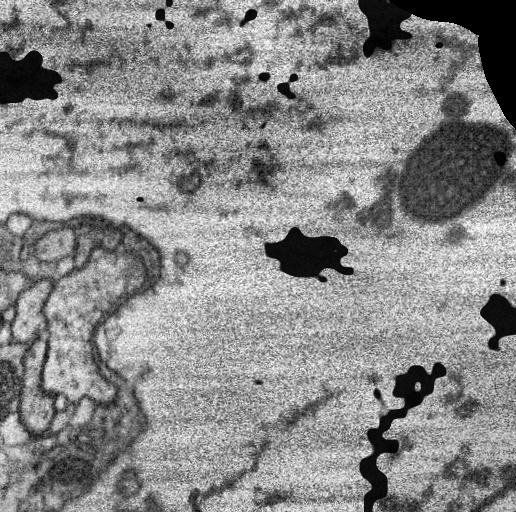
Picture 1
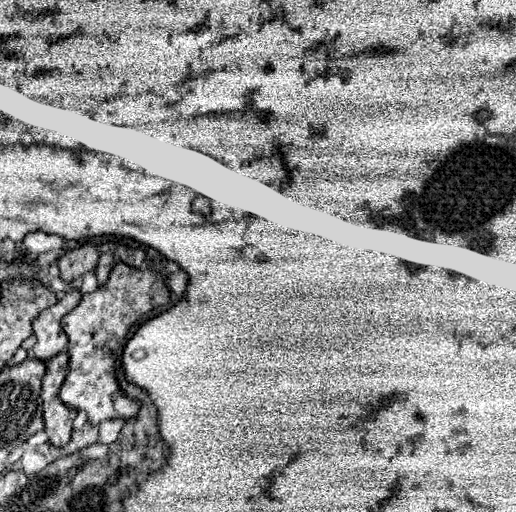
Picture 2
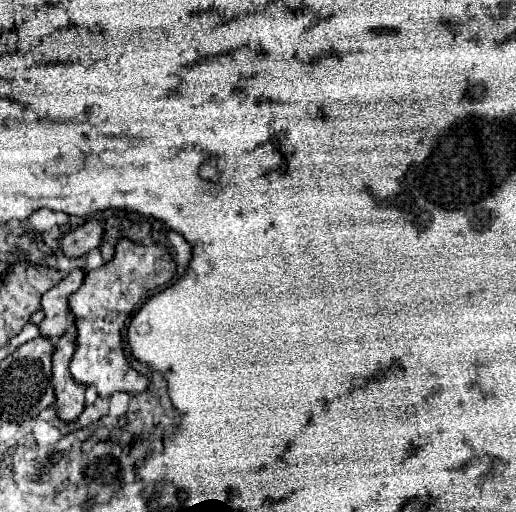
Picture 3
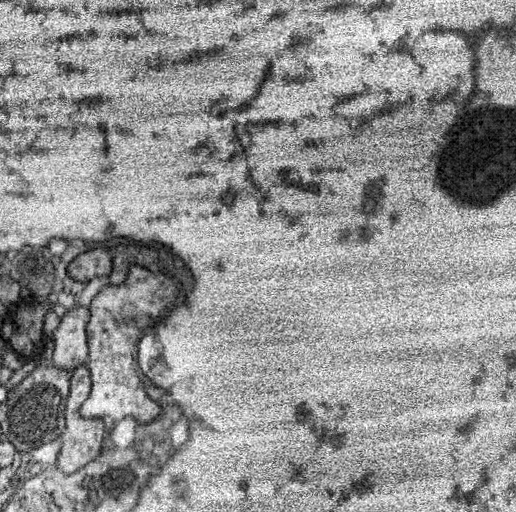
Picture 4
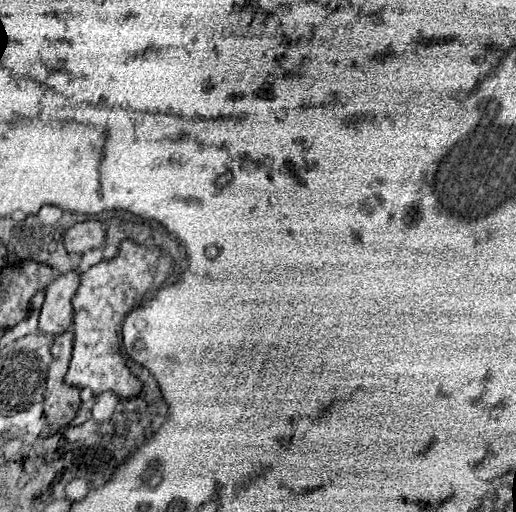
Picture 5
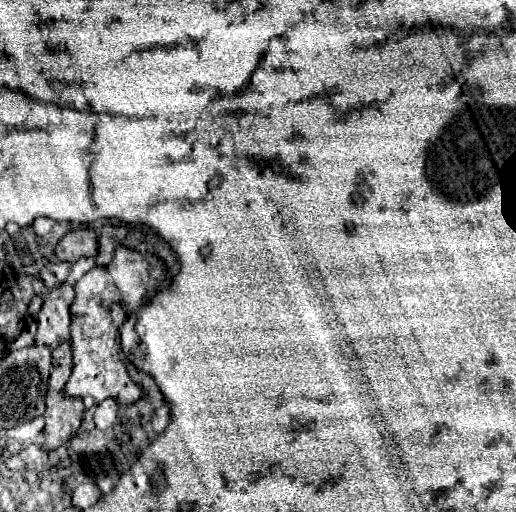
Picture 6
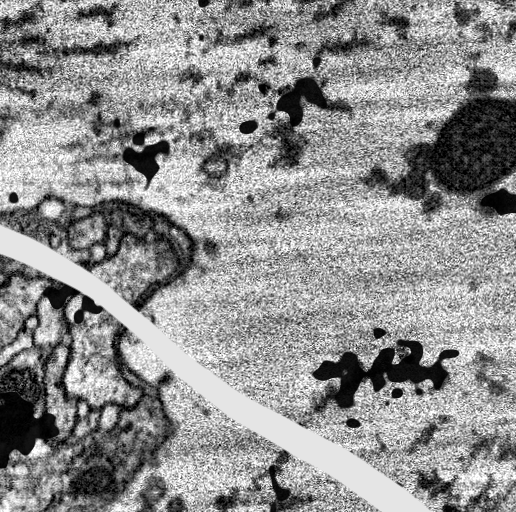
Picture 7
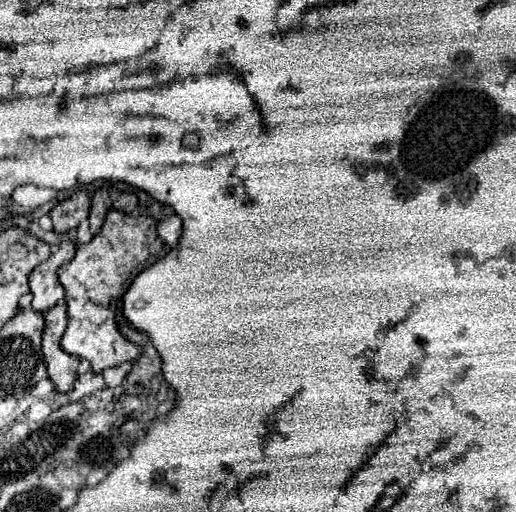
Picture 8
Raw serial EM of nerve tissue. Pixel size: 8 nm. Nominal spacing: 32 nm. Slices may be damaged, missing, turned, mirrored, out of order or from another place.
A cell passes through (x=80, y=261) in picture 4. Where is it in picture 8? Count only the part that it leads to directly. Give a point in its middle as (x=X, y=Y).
(x=68, y=215)

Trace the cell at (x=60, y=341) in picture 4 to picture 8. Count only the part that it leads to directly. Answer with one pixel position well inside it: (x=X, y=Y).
(x=47, y=290)

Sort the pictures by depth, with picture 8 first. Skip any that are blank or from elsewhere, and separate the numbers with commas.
8, 2, 3, 7, 1, 5, 6, 4

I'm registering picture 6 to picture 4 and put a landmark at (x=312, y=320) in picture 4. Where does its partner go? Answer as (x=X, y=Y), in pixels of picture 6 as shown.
(x=295, y=310)

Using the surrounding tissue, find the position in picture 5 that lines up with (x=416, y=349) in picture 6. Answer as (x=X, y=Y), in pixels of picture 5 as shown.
(x=415, y=361)

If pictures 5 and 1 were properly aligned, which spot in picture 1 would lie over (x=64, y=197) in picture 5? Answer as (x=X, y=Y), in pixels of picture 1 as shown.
(x=33, y=208)

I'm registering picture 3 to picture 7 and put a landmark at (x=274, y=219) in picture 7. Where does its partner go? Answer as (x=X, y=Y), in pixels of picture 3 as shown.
(x=268, y=229)

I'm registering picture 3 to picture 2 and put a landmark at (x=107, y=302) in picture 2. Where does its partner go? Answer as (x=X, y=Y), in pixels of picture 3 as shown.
(x=113, y=277)

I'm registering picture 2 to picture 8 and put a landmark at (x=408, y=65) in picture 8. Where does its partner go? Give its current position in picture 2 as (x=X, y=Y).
(x=432, y=119)

